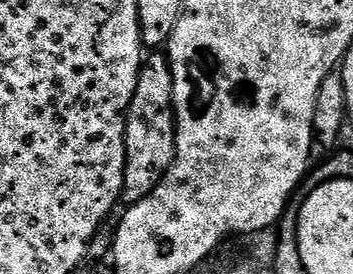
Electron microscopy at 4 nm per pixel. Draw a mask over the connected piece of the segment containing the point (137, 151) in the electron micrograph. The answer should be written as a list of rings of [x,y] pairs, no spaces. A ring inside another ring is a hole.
[[[154,51],[142,62],[142,70],[136,83],[136,95],[126,112],[126,162],[124,163],[124,187],[122,201],[127,206],[140,203],[164,179],[168,167],[172,167],[176,155],[176,131],[172,99],[172,71],[167,54]]]

